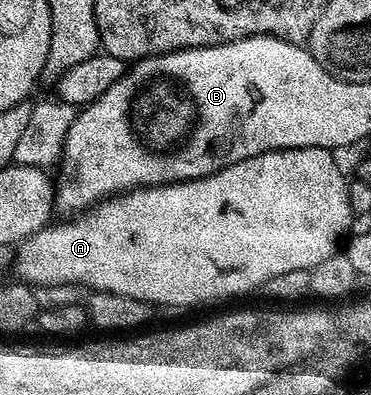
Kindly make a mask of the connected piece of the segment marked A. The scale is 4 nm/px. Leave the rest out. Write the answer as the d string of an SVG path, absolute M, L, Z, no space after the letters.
M301 147L300 149L274 149L261 155L253 155L243 159L241 163L233 163L221 171L208 177L192 181L178 181L172 185L149 185L145 189L132 189L126 193L108 197L107 200L91 206L78 214L74 219L67 219L64 225L49 223L41 231L37 231L17 249L18 276L32 287L44 285L88 285L88 290L113 295L129 295L133 299L141 299L152 306L158 305L203 305L206 301L219 301L222 297L235 297L238 293L251 293L262 290L263 285L273 279L273 275L281 275L285 271L301 271L313 268L321 259L329 259L340 248L341 242L348 236L351 227L351 204L347 183L348 174L343 174L341 166L335 162L336 154L330 149L321 147Z

